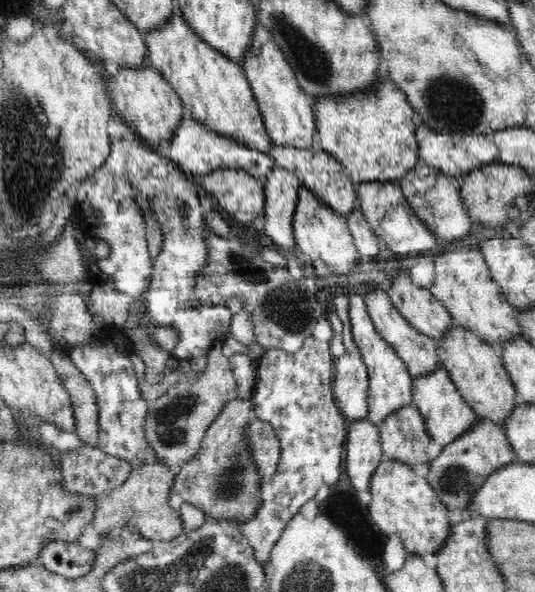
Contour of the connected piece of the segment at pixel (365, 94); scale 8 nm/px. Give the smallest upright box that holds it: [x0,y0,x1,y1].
[314,70,419,185]

